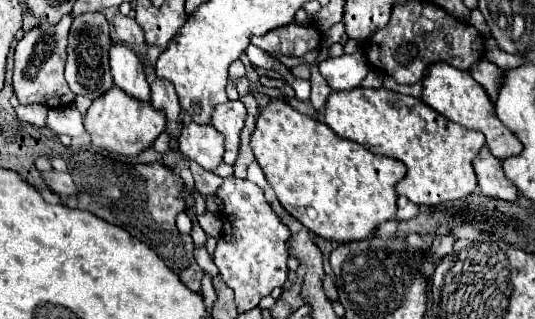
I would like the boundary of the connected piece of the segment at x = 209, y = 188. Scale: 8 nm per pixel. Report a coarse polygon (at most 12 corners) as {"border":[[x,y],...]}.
{"border":[[190,161],[200,195],[214,195],[222,177]]}

